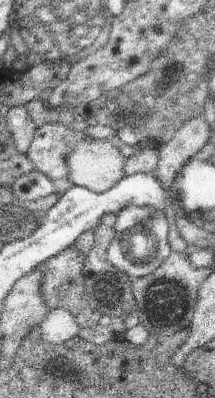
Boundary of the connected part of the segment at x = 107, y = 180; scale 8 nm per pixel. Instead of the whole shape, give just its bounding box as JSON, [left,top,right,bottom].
[67,134,127,193]

